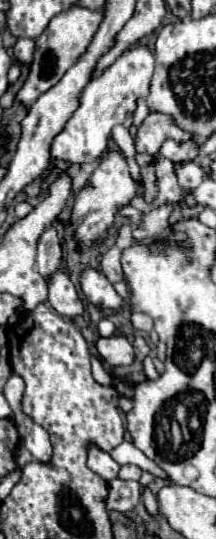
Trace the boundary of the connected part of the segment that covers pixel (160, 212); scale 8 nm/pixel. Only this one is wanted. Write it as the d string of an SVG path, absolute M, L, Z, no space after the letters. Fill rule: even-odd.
M163 204L159 208L147 212L143 216L143 222L133 228L133 238L137 242L141 242L145 238L151 238L151 240L161 238L161 234L169 228L169 214L171 214L171 206L169 204Z

